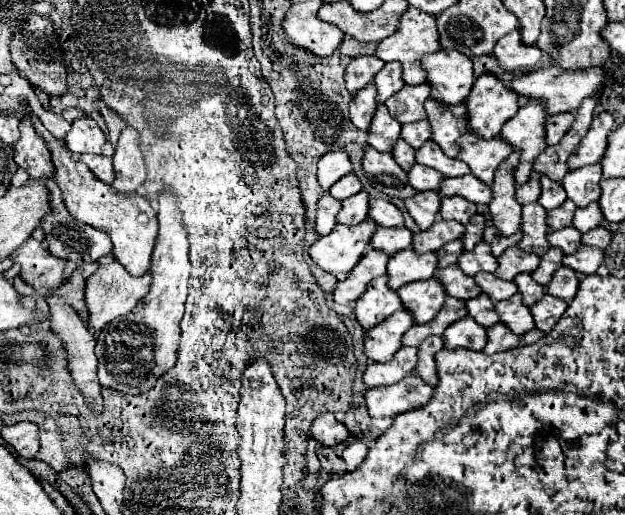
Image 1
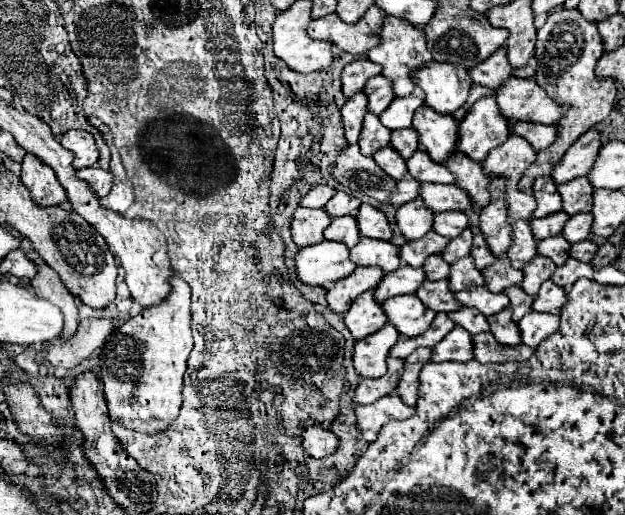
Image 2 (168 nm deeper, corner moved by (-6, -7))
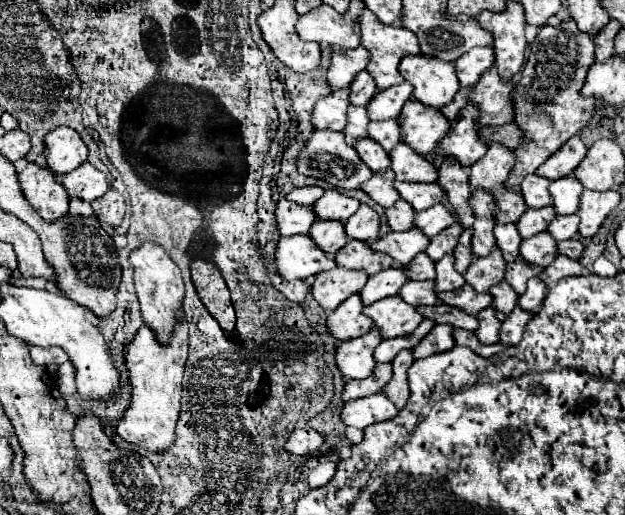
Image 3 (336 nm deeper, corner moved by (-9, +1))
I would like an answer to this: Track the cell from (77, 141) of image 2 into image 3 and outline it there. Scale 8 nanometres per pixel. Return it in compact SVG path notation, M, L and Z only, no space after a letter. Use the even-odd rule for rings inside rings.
M58 126L48 132L44 136L44 146L48 150L48 168L54 174L68 174L76 170L88 156L88 148L82 138L68 126Z

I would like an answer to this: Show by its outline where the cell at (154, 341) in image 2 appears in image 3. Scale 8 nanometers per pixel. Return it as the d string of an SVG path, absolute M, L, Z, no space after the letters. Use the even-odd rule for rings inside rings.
M180 318L176 324L176 332L170 344L160 344L146 324L138 330L134 340L126 346L126 366L130 370L132 384L132 402L120 420L116 434L134 446L140 446L148 452L166 452L174 446L174 426L178 422L180 412L180 392L182 392L182 374L188 356L188 340L186 340L186 320Z

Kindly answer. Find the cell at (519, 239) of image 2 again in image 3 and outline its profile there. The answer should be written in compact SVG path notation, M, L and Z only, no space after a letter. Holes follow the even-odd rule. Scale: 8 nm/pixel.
M514 224L496 226L494 236L496 236L496 244L502 250L502 256L506 262L512 262L514 258L518 258L518 248L520 248L522 238L518 236L518 230L514 228Z

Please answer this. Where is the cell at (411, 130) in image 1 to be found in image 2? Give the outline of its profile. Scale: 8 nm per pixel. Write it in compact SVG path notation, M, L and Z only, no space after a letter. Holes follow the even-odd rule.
M405 128L405 130L393 130L391 132L391 146L403 156L411 158L419 150L419 134L415 128Z

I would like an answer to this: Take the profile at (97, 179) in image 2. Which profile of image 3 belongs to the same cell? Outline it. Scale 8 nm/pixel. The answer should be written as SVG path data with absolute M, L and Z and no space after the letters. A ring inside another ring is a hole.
M86 162L70 174L64 174L62 186L66 188L70 198L80 198L86 202L92 202L110 190L106 176Z

